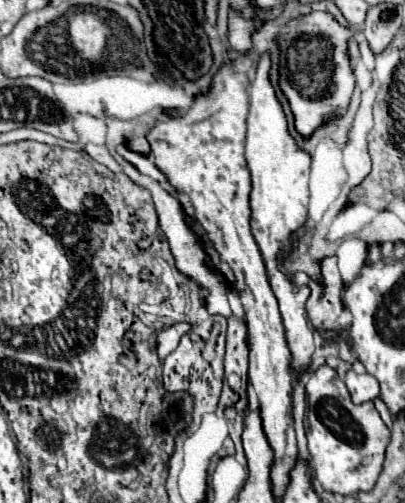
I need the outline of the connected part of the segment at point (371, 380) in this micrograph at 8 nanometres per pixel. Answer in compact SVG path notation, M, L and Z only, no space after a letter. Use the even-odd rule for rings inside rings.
M350 370L346 374L346 386L348 386L348 392L352 396L352 402L354 404L362 404L362 402L372 402L374 398L380 396L380 384L374 376L370 374L360 374L360 372L354 372Z

